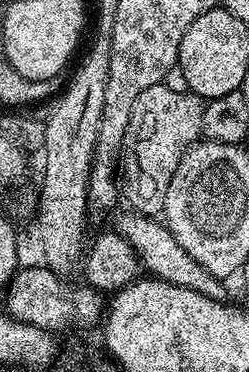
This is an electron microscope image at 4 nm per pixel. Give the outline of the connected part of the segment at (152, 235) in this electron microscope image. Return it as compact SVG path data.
M127 210L127 213L119 220L117 231L119 235L127 239L129 246L133 246L142 267L146 271L148 268L151 271L148 273L152 277L177 286L192 288L197 290L197 294L205 294L214 300L226 301L228 299L227 288L223 285L226 283L220 277L209 274L209 270L205 270L205 266L201 266L193 258L189 258L189 254L185 254L185 250L181 250L181 242L177 242L177 238L173 238L173 234L167 229L166 223L149 216L141 216L134 210Z

